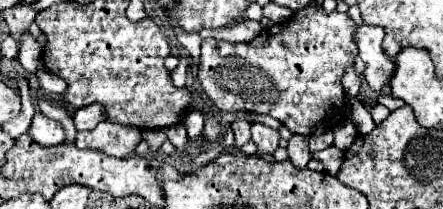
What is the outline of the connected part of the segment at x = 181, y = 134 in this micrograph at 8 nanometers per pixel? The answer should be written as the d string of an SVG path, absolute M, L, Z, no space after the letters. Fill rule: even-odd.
M178 122L176 126L170 126L170 128L166 128L164 132L166 132L168 140L174 144L176 150L182 152L182 150L186 148L186 144L188 144L188 134L186 134L186 128L184 128L184 122Z

